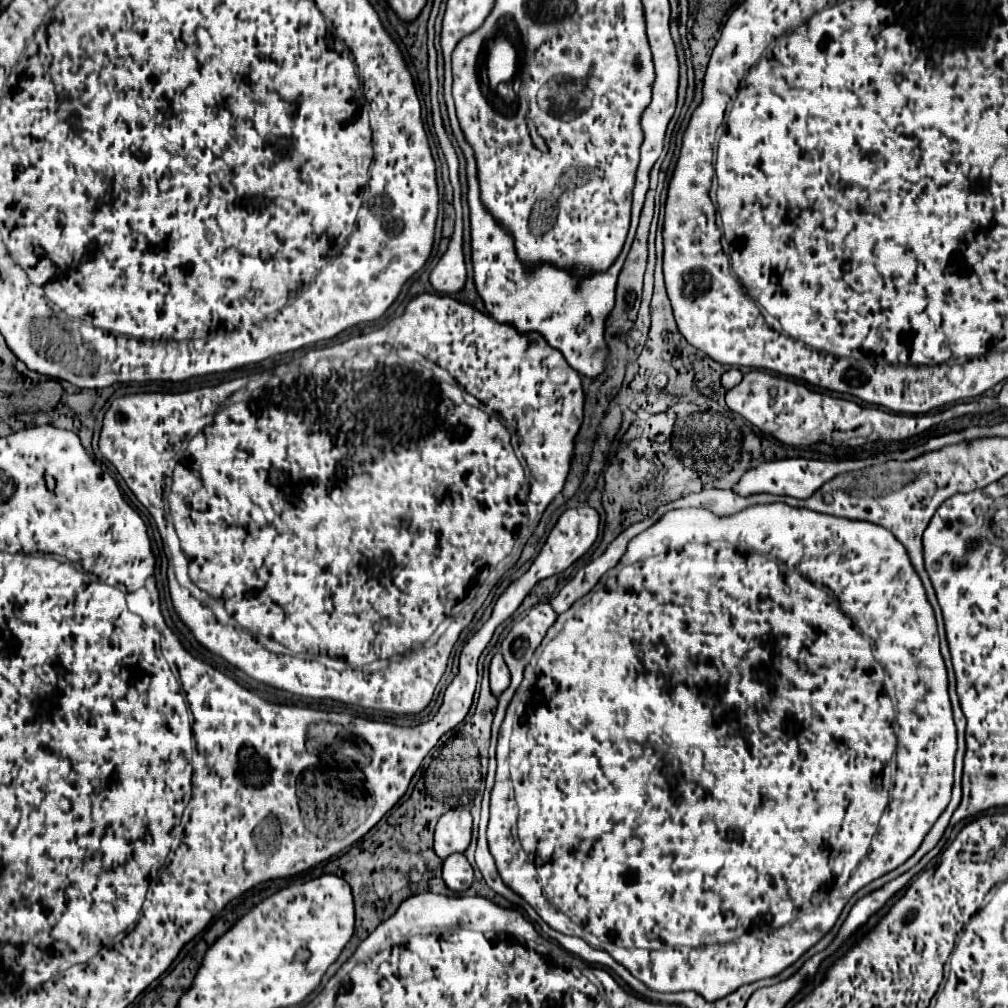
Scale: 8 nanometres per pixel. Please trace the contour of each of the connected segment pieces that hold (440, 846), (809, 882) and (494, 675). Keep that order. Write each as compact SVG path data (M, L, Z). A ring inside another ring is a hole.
M463 809L447 811L435 827L435 853L447 859L451 853L463 853L471 841L471 815Z
M771 503L771 505L755 505L755 506L751 506L751 507L748 507L748 508L747 508L747 509L745 509L745 510L743 510L743 511L741 511L741 512L739 512L739 513L737 513L737 514L735 514L735 515L733 515L733 517L721 517L721 519L719 519L719 517L713 517L713 513L711 513L711 511L707 511L707 509L675 509L675 511L669 511L669 513L665 513L665 515L663 515L663 517L661 517L661 519L659 519L659 521L657 521L657 523L655 523L655 525L653 525L653 527L649 527L649 529L645 529L645 531L643 531L643 533L639 533L639 535L637 535L637 537L635 537L635 539L631 539L631 543L629 543L629 549L627 549L627 553L625 553L625 555L623 555L623 559L621 559L621 561L619 561L619 565L615 565L615 567L613 567L613 569L611 569L611 570L609 570L609 571L607 571L607 573L606 573L606 574L604 574L604 575L603 575L603 577L601 577L601 579L599 579L599 582L598 582L598 583L597 583L597 585L595 585L595 587L594 587L594 588L593 588L593 589L592 589L592 590L591 590L591 591L590 591L590 592L589 592L589 593L587 593L587 595L585 595L585 596L583 596L583 597L582 597L582 598L581 598L581 599L579 599L579 600L577 600L577 601L576 601L576 602L575 602L575 603L574 603L574 604L573 604L573 607L571 607L571 609L569 609L569 611L567 611L567 613L562 613L562 614L560 614L560 615L558 615L558 617L557 617L557 621L555 621L555 623L554 623L554 624L553 624L553 625L552 625L552 626L551 626L551 627L550 627L550 629L549 629L549 630L548 630L548 631L547 631L547 635L546 635L546 636L545 636L545 637L544 637L544 639L543 639L543 641L542 641L542 643L541 643L541 645L540 645L540 646L539 646L539 647L538 647L538 648L537 648L537 649L536 649L536 651L535 651L535 653L534 653L534 655L533 655L533 658L532 658L532 660L531 660L531 665L529 665L529 667L527 667L527 669L525 669L525 673L527 673L527 677L529 677L529 673L531 673L531 671L529 671L529 669L532 669L532 670L535 670L535 669L536 669L536 665L537 665L537 669L539 669L539 677L537 677L537 685L535 685L535 689L533 689L533 695L531 695L531 699L529 699L529 701L527 701L527 705L525 705L525 713L523 713L523 715L521 715L521 717L519 717L519 721L517 721L517 723L515 723L515 727L513 727L513 735L511 735L511 725L501 725L501 731L499 731L499 743L497 743L497 777L495 777L495 787L493 787L493 791L491 791L491 817L489 817L489 827L487 827L487 841L489 841L489 849L491 849L491 855L493 855L493 857L495 857L495 863L497 863L497 871L499 871L499 875L501 875L501 879L503 879L503 883L505 883L505 885L507 885L507 887L509 887L509 889L511 889L511 891L515 891L515 893L519 893L519 897L521 897L521 899L525 899L525 901L527 901L527 903L529 903L529 905L531 905L531 907L533 907L533 909L535 909L535 911L537 911L537 915L539 915L539 917L541 917L541 919L543 919L543 921L545 921L545 923L547 923L547 925L549 925L549 927L551 927L551 929L555 929L555 931L559 931L559 929L563 929L563 935L577 935L577 937L581 937L581 939L585 939L585 941L591 941L591 947L595 947L595 949L601 949L601 951L607 951L607 953L609 953L609 955L611 955L611 957L613 957L613 959L615 959L615 961L617 961L617 963L621 963L621 965L623 965L623 967L625 967L625 969L629 969L629 973L631 973L631 975L633 975L633 977L635 977L635 979L639 979L639 981L641 981L641 983L645 983L645 985L647 985L647 987L649 987L649 989L653 989L653 991L663 991L663 993L675 993L675 991L691 991L691 989L693 989L693 991L695 991L695 993L699 993L699 995L703 995L703 997L705 997L705 999L707 999L707 1001L717 1001L717 999L721 999L721 997L725 997L725 995L729 995L729 993L731 993L731 991L735 991L735 989L739 989L739 987L741 987L741 985L745 985L745 983L753 983L753 981L759 981L759 979L765 979L765 977L775 977L775 975L777 975L777 973L781 973L781 971L783 971L783 969L785 969L785 967L789 967L789 965L791 965L791 963L795 963L795 961L797 961L797 959L799 959L799 957L801 957L801 955L803 955L803 953L805 953L805 951L807 951L807 949L809 949L809 947L811 947L811 945L815 945L815 943L817 943L817 941L819 941L819 939L821 939L821 937L823 937L823 935L825 935L825 933L827 933L827 931L829 931L829 929L831 929L831 927L833 927L833 925L835 925L835 921L837 921L837 917L839 917L839 915L841 915L841 911L843 911L843 907L845 907L845 903L847 903L847 901L849 901L849 897L851 897L851 895L853 895L853 893L855 893L855 891L859 891L859 889L861 889L861 887L865 887L865 885L867 885L867 883L871 883L871 881L873 881L873 879L879 879L879 877L881 877L881 875L885 875L885 873L889 873L889 871L893 871L893 869L895 869L895 867L899 867L899 865L903 865L903 863L905 863L905 861L907 861L907 859L909 859L909 857L911 857L911 855L913 855L913 853L915 853L915 851L917 851L917 849L919 849L919 845L921 845L921 841L923 841L923 837L925 837L925 835L927 835L927 833L929 833L929 829L931 829L931 827L933 827L933 823L935 823L935 821L937 821L937 817L939 817L939 815L941 815L941 813L943 813L943 809L945 809L945 807L947 807L947 803L949 803L949 799L951 799L951 787L953 787L953 757L955 757L955 751L957 751L957 737L955 737L955 723L953 723L953 713L951 713L951 703L950 703L950 698L949 698L949 693L948 693L948 678L947 678L947 670L946 670L946 666L945 666L945 663L943 663L943 657L941 657L941 653L940 653L940 645L939 645L939 643L940 643L940 642L939 642L939 635L937 635L937 622L936 622L936 618L935 618L935 615L933 615L933 609L931 609L931 605L929 605L929 601L927 601L927 597L925 597L925 589L923 589L923 585L921 585L921 579L919 579L919 577L917 577L917 573L915 573L915 569L913 569L913 565L911 565L911 561L909 561L909 557L907 557L907 551L905 551L905 547L903 547L903 545L901 545L901 543L899 543L899 541L897 541L897 539L895 539L895 537L893 537L893 535L891 535L891 533L889 533L889 531L887 531L887 529L883 529L883 527L879 527L879 525L875 525L875 523L867 523L867 521L849 521L849 519L839 519L839 517L833 517L833 515L823 515L823 513L815 513L815 511L809 511L809 509L797 509L797 507L789 507L789 505L785 505L785 503ZM899 713L901 713L901 735L897 735L897 729L899 729L899 727L897 727L897 715L899 715ZM509 735L511 735L511 779L509 779ZM893 755L895 755L895 763L897 763L897 767L895 767L895 777L893 777L893 775L891 775L891 759L893 759Z
M497 653L491 661L491 667L489 667L489 683L491 683L491 693L493 697L499 697L507 685L509 685L509 669L501 657L501 653Z

